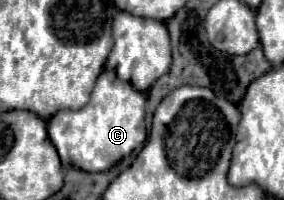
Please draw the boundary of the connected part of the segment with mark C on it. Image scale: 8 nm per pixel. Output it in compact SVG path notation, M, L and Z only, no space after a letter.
M103 70L91 92L91 102L81 110L57 112L47 128L63 166L105 172L145 142L145 94L137 92L129 82L119 80L113 70Z

